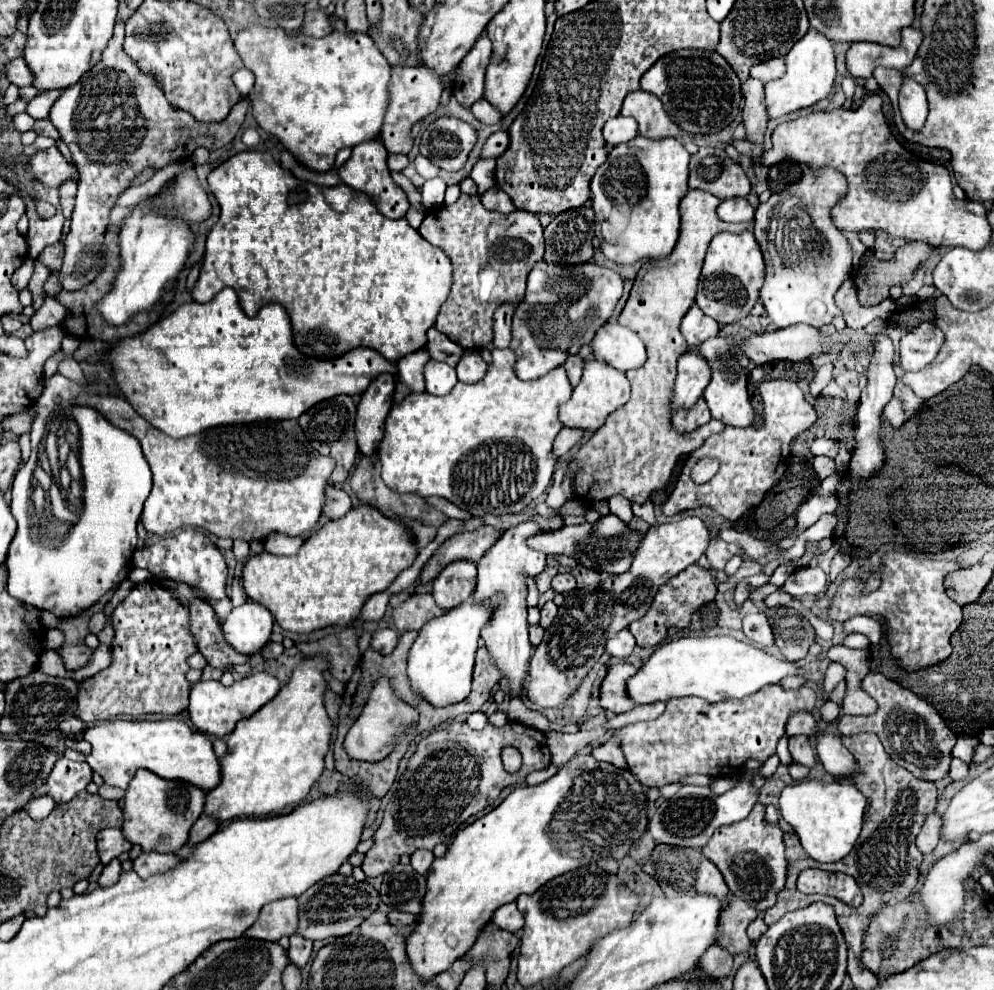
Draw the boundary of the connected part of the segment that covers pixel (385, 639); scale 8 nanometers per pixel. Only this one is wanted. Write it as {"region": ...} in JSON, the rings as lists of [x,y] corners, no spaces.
{"region":[[[377,630],[373,634],[373,640],[371,640],[371,648],[377,650],[379,654],[391,654],[393,648],[397,646],[397,640],[399,640],[399,634],[395,630]]]}

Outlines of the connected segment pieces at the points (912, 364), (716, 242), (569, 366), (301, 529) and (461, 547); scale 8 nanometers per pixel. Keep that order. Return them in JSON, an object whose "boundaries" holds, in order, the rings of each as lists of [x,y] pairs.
{"boundaries":[[[[923,322],[901,338],[899,346],[899,366],[905,372],[923,370],[939,352],[943,344],[943,332],[931,324]]],[[[747,230],[739,236],[731,232],[721,232],[709,244],[695,302],[707,316],[711,316],[717,322],[725,324],[739,322],[747,318],[753,306],[757,304],[763,274],[765,274],[765,262],[753,232]]],[[[569,356],[567,360],[565,360],[565,370],[567,370],[567,376],[569,376],[569,382],[571,382],[571,386],[577,386],[579,384],[579,380],[581,380],[581,372],[583,372],[583,360],[581,360],[581,356]]],[[[81,392],[81,396],[77,396],[77,400],[73,400],[75,404],[87,404],[89,408],[97,410],[99,414],[103,414],[105,418],[109,418],[109,422],[113,426],[119,426],[121,430],[125,430],[127,434],[135,436],[141,446],[143,446],[143,454],[151,466],[151,472],[153,472],[153,490],[149,494],[149,498],[145,500],[145,508],[143,508],[143,516],[141,516],[141,522],[145,526],[147,532],[153,532],[153,534],[169,534],[173,530],[179,530],[183,526],[197,526],[197,528],[203,528],[215,536],[221,536],[221,538],[243,538],[243,540],[265,540],[269,534],[273,532],[283,532],[283,534],[289,534],[289,536],[301,536],[301,534],[309,534],[313,530],[313,526],[317,524],[319,516],[321,516],[321,508],[323,508],[323,502],[325,502],[325,486],[327,486],[327,480],[335,468],[335,460],[333,458],[327,458],[327,456],[321,456],[319,452],[315,452],[309,444],[309,440],[297,430],[297,420],[265,420],[265,422],[251,422],[251,424],[231,424],[231,426],[215,426],[215,428],[209,428],[209,430],[203,430],[195,436],[189,436],[189,438],[181,438],[181,440],[175,440],[167,434],[163,434],[161,430],[153,428],[145,418],[141,418],[139,414],[135,414],[135,410],[129,406],[129,402],[125,402],[121,396],[101,396],[101,394],[87,394],[87,392]]],[[[483,526],[475,532],[459,532],[451,538],[447,538],[425,564],[425,568],[419,576],[421,586],[435,580],[439,576],[439,572],[451,562],[457,562],[457,560],[477,562],[491,548],[491,544],[497,542],[497,538],[499,538],[497,532],[499,530],[493,526]]]]}

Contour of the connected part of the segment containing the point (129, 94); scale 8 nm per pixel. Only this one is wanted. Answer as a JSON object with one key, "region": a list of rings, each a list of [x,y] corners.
{"region":[[[115,24],[115,34],[101,58],[103,66],[95,64],[77,84],[65,88],[51,108],[51,122],[69,146],[81,174],[61,266],[61,286],[69,292],[81,290],[103,272],[103,234],[119,194],[147,168],[157,172],[181,160],[181,156],[189,160],[199,146],[207,150],[223,148],[235,138],[247,112],[247,102],[241,100],[223,122],[199,122],[191,114],[173,108],[155,78],[143,74],[123,52],[123,40],[123,24]]]}

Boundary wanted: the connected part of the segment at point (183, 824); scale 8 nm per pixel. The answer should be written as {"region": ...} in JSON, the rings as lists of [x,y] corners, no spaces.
{"region":[[[139,770],[125,794],[123,834],[129,842],[139,844],[143,852],[177,852],[189,840],[189,830],[201,816],[205,792],[187,782],[165,780],[149,770]]]}

